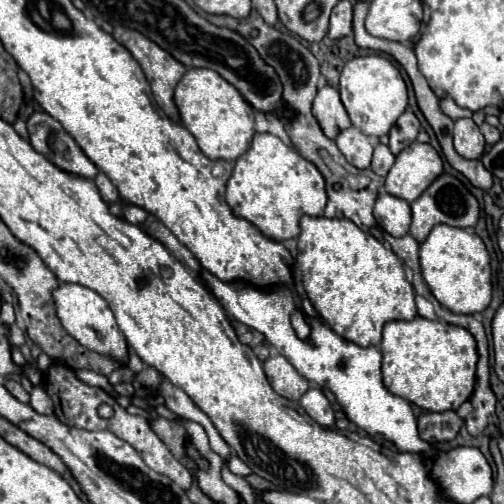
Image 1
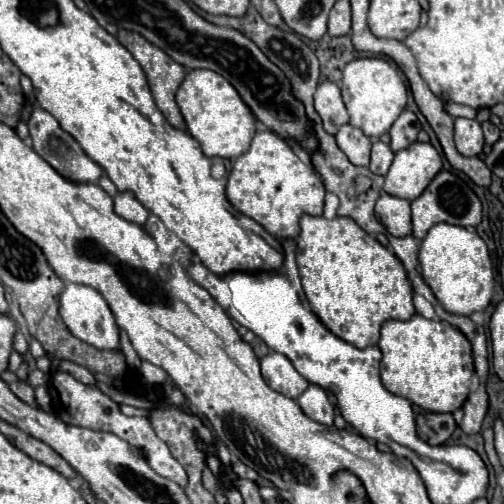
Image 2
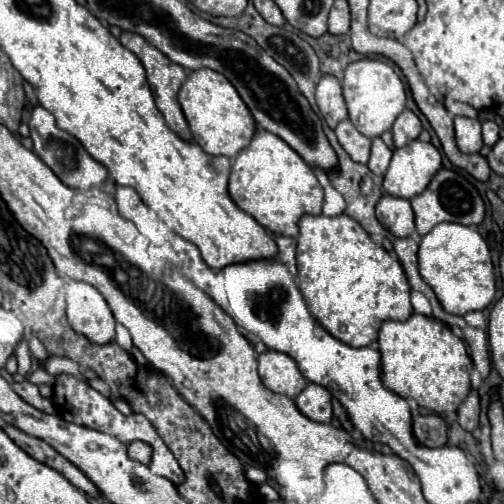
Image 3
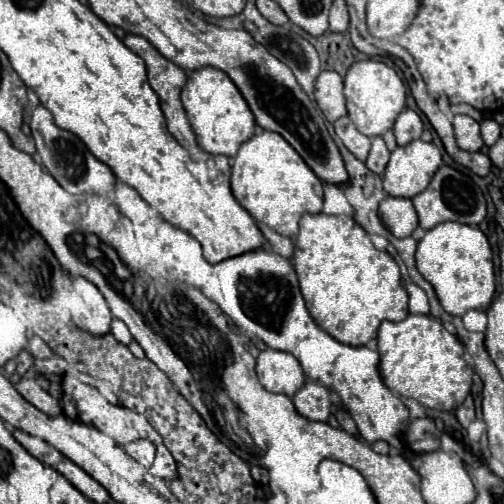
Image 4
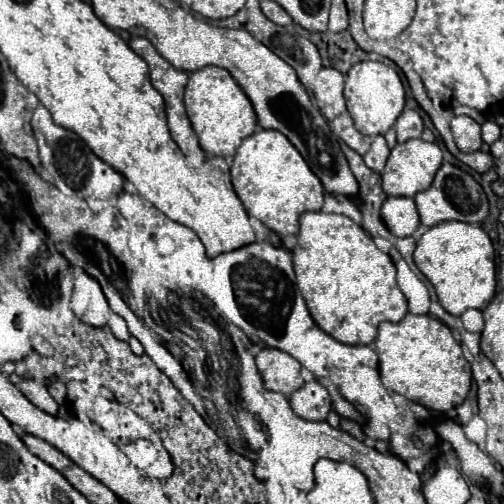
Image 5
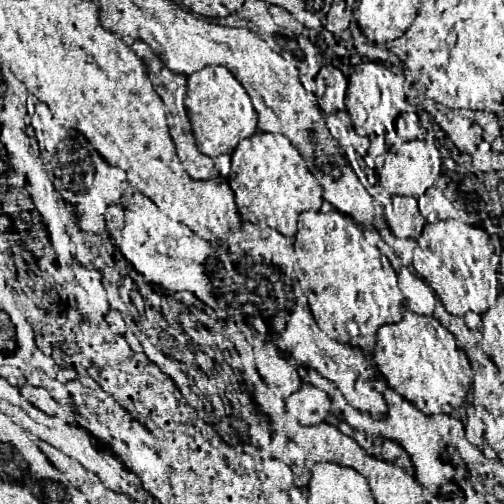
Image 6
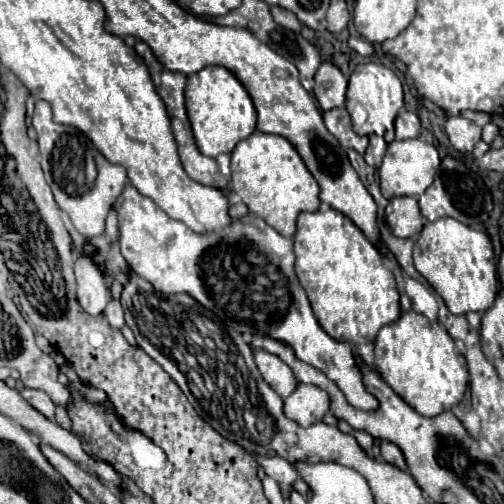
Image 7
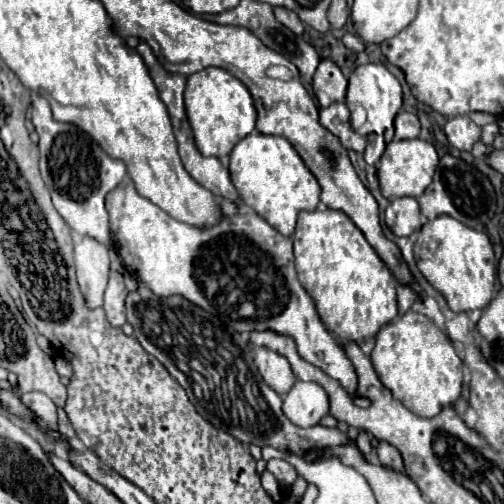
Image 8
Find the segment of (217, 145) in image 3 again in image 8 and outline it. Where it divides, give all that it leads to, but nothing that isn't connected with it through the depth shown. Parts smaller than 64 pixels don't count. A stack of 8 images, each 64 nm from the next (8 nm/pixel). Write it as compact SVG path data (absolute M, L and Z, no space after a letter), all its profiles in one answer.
M204 68L188 76L184 106L196 146L204 156L228 156L236 142L248 136L256 124L256 108L248 88L222 68Z

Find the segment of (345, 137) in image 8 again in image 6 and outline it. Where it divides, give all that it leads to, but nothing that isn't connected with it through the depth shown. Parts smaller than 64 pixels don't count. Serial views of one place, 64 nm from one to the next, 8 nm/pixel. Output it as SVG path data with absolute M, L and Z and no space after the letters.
M346 110L328 116L328 118L326 118L326 126L328 126L332 138L336 138L342 146L350 146L350 148L354 148L358 154L366 154L366 150L370 148L370 138L360 136L360 134L354 130L352 118L350 118L350 114L348 114Z

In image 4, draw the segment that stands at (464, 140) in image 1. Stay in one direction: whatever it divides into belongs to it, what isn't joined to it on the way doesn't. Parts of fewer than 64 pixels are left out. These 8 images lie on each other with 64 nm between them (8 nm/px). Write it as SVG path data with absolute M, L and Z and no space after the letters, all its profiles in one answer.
M454 116L452 124L454 124L454 132L456 132L456 142L462 150L478 152L484 146L482 136L480 136L480 124L474 118Z

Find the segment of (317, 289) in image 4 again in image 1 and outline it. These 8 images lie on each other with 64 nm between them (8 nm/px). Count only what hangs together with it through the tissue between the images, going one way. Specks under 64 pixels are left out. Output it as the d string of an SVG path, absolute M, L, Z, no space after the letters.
M302 216L300 220L300 248L296 256L296 266L300 266L302 284L308 300L326 320L326 324L344 340L358 346L380 346L382 326L390 320L414 320L418 316L414 304L414 288L406 278L404 262L388 248L384 242L376 240L372 234L362 232L354 222L346 218L312 218Z

